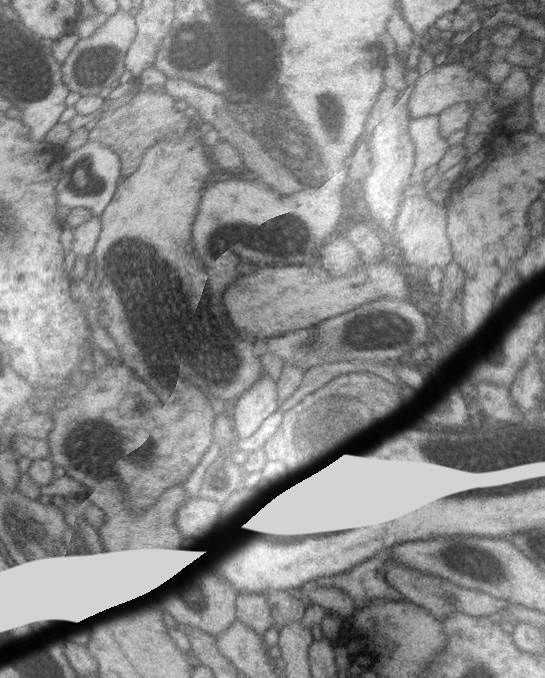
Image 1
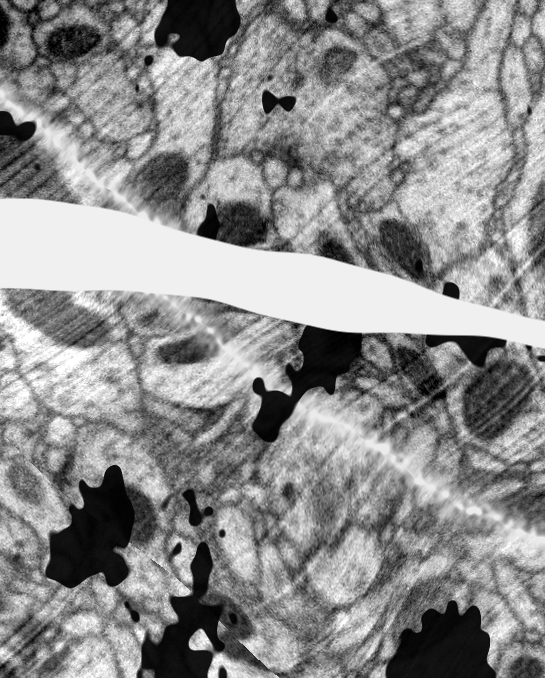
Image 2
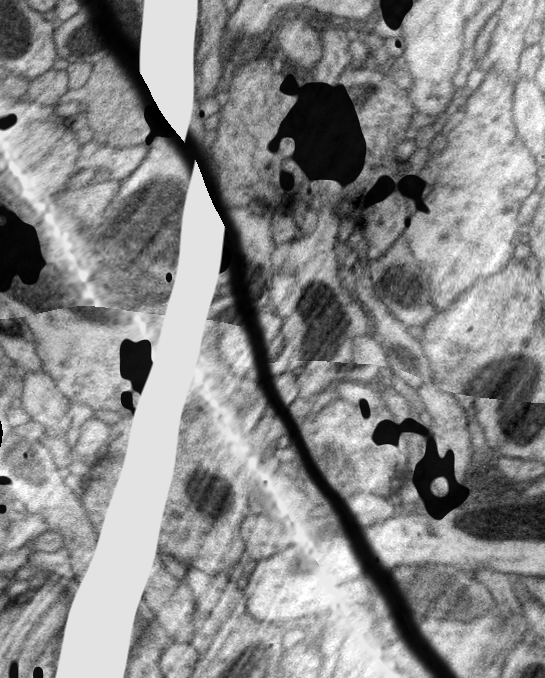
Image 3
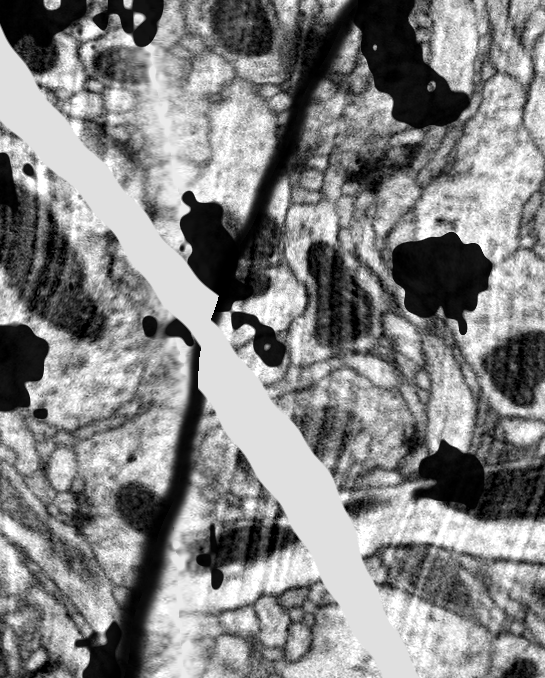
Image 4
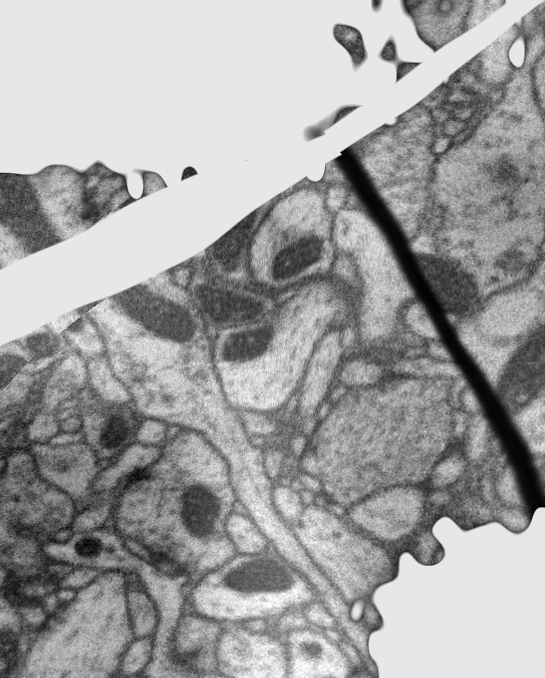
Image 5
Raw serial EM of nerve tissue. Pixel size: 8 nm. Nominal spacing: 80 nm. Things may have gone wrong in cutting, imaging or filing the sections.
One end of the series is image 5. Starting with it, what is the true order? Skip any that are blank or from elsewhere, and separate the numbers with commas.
5, 2, 3, 4, 1

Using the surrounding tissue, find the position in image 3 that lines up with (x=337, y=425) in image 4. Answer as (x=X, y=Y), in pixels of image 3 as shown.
(x=330, y=456)

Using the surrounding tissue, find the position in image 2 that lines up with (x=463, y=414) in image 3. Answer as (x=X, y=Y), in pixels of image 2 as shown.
(x=428, y=406)

